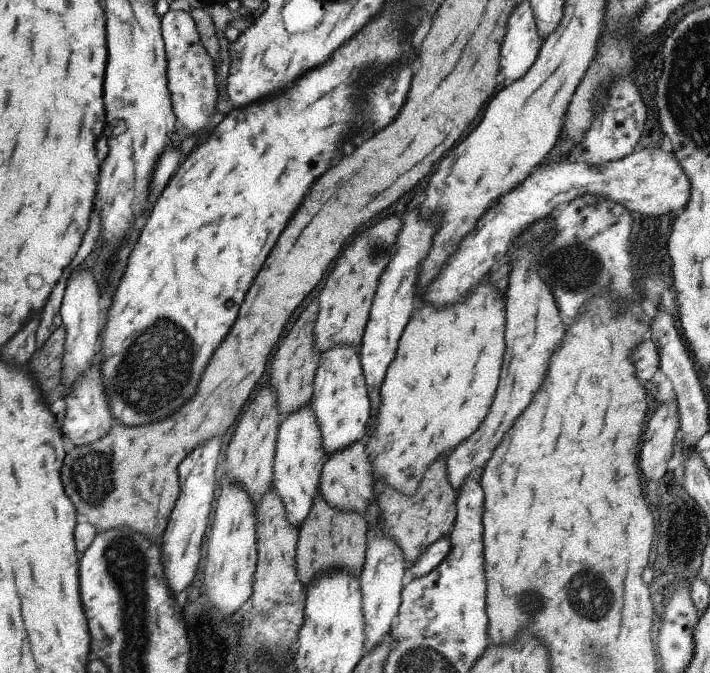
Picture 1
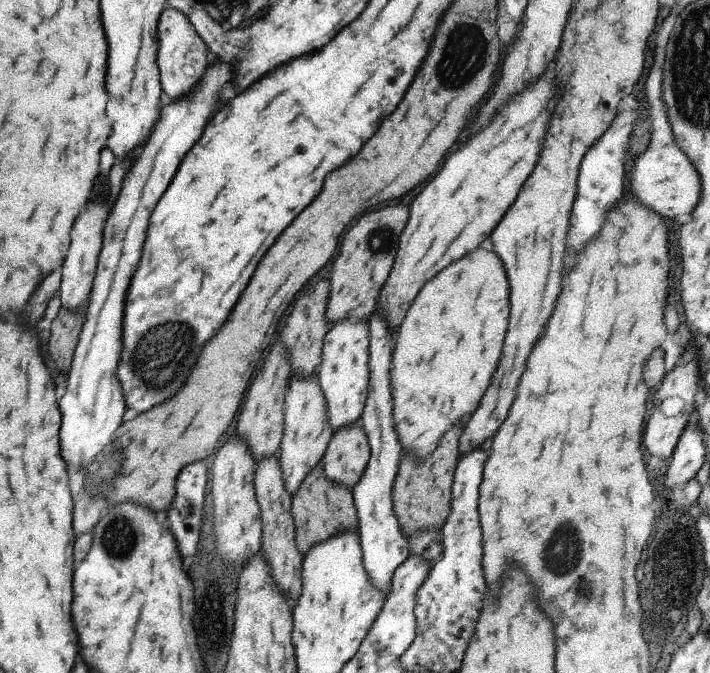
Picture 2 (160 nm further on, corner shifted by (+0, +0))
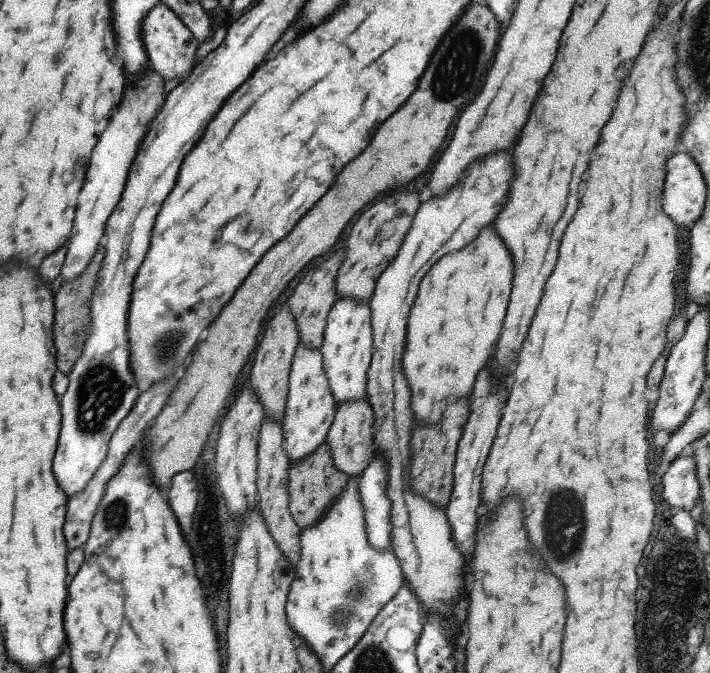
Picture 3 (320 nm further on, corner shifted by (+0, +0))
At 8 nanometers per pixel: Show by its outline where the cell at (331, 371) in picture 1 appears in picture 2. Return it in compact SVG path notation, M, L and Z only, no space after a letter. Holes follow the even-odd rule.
M343 319L334 322L322 340L320 361L315 379L321 387L332 432L340 426L357 422L368 393L368 326L367 320Z

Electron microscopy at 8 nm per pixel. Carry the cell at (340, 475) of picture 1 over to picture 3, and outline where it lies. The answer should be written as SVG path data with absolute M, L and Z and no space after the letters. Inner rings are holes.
M365 399L341 402L336 406L331 427L326 435L326 444L333 466L348 477L358 476L374 457L373 420L373 412Z

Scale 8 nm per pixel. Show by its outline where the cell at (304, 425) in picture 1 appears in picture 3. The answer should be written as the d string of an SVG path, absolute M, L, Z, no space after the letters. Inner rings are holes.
M299 343L291 359L287 397L283 418L280 422L283 448L289 464L303 460L319 444L326 442L326 435L331 427L335 410L336 406L327 386L320 350L315 350L315 348L311 350Z

